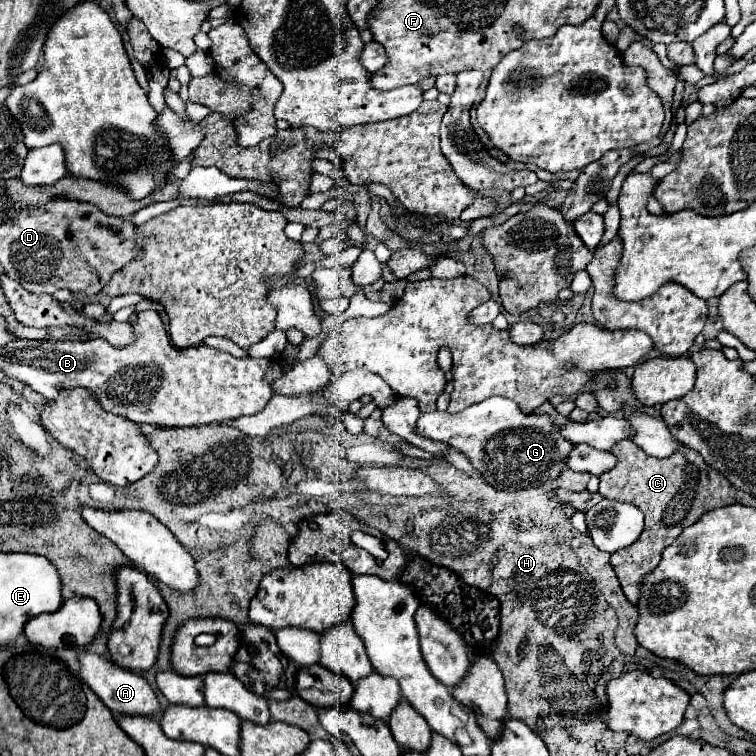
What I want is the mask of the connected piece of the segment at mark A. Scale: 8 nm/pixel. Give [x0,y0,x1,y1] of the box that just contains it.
[79,650,159,716]

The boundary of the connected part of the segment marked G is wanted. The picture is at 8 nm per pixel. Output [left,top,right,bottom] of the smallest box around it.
[417,398,575,492]

